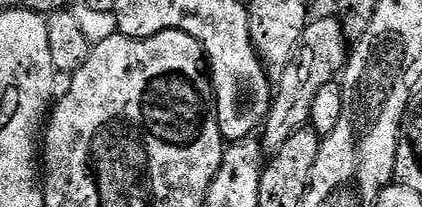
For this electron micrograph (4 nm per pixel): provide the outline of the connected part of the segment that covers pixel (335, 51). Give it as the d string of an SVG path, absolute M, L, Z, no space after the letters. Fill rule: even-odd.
M338 17L319 18L316 22L315 19L308 21L303 29L303 39L299 41L299 49L295 51L286 69L280 73L284 74L277 78L271 111L261 132L263 149L268 155L274 156L278 153L285 140L289 140L295 132L304 129L310 123L313 100L317 97L317 92L325 88L325 84L340 77L339 73L347 62L347 48L349 41Z

